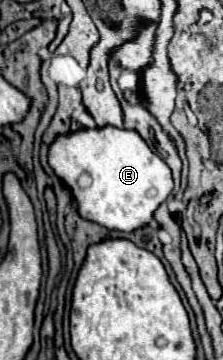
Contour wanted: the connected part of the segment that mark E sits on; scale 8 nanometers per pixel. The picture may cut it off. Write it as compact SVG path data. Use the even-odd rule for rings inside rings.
M102 126L102 128L80 128L76 132L58 134L48 148L48 164L62 180L62 184L70 190L74 202L78 204L78 214L84 220L106 226L108 230L124 230L132 232L140 226L152 222L154 210L168 198L172 192L172 174L166 162L154 154L144 138L136 130Z

